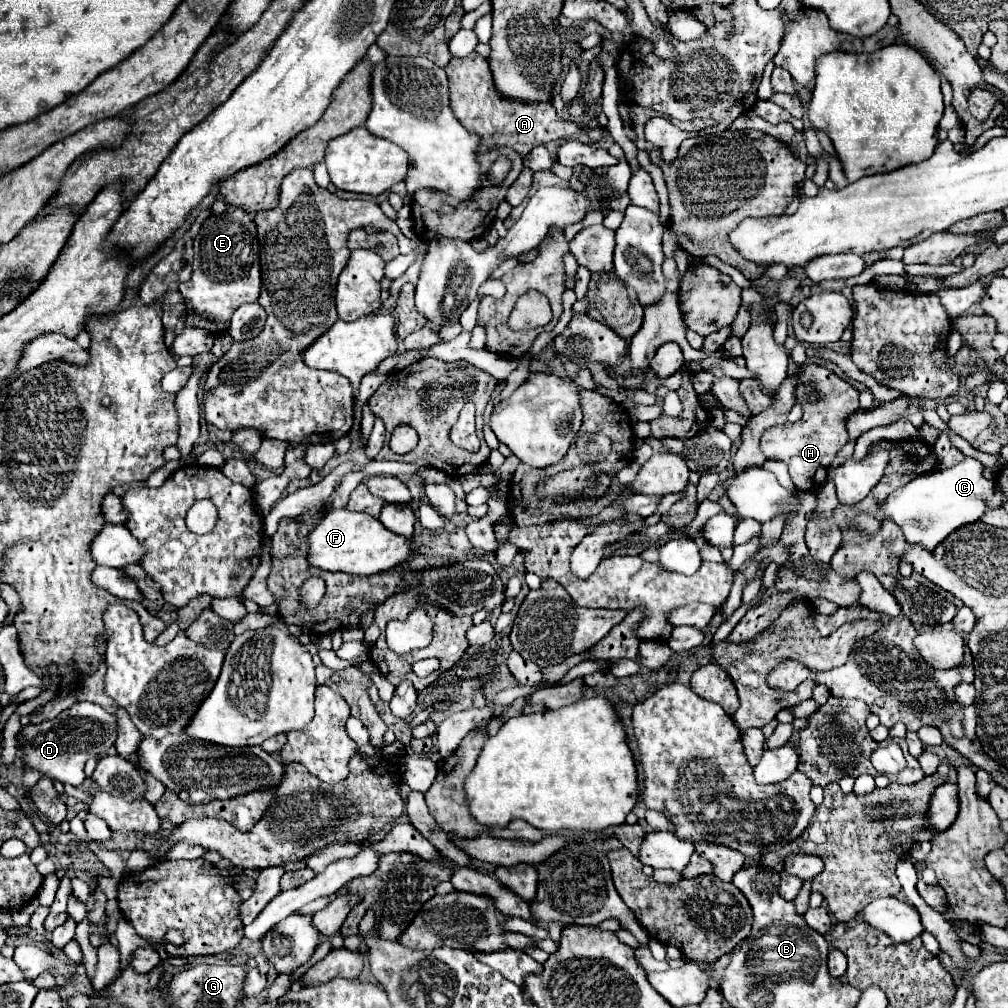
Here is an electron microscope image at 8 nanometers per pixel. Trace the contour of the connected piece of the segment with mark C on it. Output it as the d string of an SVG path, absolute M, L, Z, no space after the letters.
M965 456L953 468L921 474L909 484L891 492L875 514L855 514L855 518L847 520L847 528L861 528L865 536L873 536L881 528L883 520L891 518L903 530L907 542L921 542L927 550L933 550L947 534L959 526L975 522L987 508L997 508L1003 504L1005 496L993 480L983 476L983 470L985 466L979 460Z

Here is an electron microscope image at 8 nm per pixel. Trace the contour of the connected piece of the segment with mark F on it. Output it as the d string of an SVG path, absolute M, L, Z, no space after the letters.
M347 508L329 510L315 528L307 534L307 562L315 568L329 572L347 572L347 574L377 574L403 564L413 556L413 542L389 532L377 518Z

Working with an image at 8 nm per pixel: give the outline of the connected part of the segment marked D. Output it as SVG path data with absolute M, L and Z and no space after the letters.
M75 702L71 708L63 710L55 720L45 720L41 724L27 724L17 734L17 750L23 768L37 770L63 784L81 786L85 780L85 762L109 750L117 738L115 716L105 712L101 706L91 702Z

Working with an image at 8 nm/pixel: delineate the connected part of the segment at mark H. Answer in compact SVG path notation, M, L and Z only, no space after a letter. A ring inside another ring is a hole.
M801 364L793 378L797 380L795 398L803 408L803 418L769 428L761 436L761 452L769 460L785 462L799 490L815 490L825 482L827 468L849 438L845 432L845 418L859 408L859 392L821 364Z

